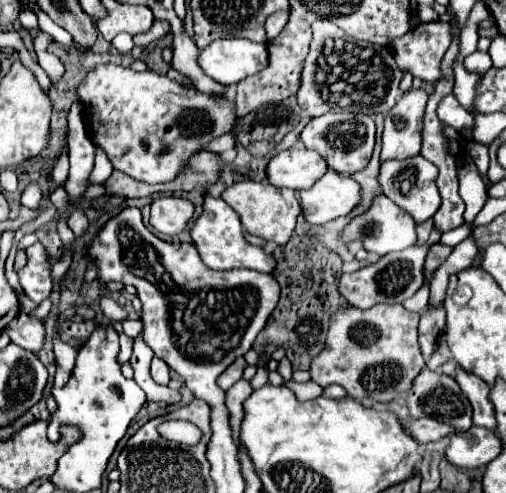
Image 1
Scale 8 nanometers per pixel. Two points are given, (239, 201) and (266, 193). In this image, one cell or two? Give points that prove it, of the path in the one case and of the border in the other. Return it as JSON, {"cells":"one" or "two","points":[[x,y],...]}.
{"cells":"one","points":[[255,206]]}

